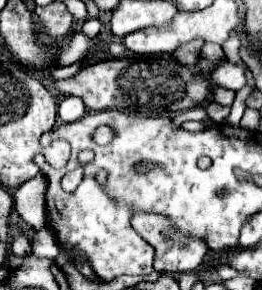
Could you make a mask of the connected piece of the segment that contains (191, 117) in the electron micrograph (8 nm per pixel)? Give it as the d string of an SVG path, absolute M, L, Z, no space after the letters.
M196 107L180 113L182 114L175 115L172 119L176 125L182 125L186 121L203 121L208 117L205 107Z

